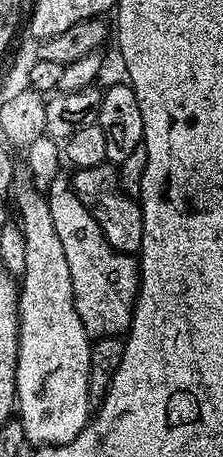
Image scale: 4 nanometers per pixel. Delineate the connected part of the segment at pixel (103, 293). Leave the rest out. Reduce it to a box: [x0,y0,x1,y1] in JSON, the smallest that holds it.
[45,174,139,339]

